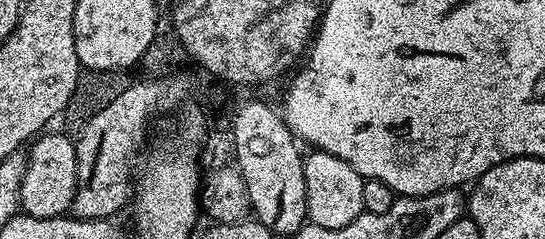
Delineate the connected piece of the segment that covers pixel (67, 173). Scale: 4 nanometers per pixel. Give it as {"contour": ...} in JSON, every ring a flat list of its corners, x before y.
{"contour":[[46,131,28,145,25,173,21,182,20,211,35,218,66,215,77,193,77,146,61,132]]}

